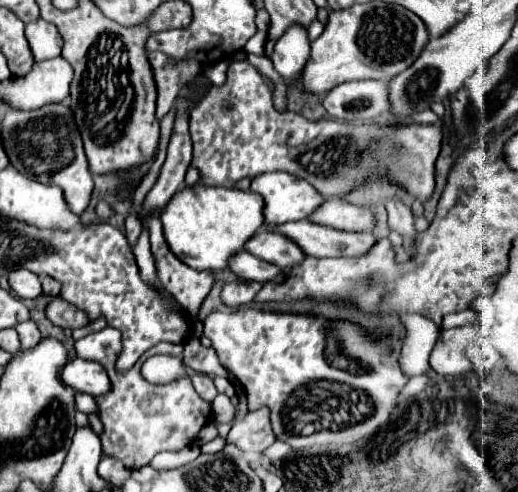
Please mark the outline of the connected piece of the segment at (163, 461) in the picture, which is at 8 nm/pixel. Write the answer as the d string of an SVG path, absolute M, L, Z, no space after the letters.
M199 444L187 446L181 452L161 452L151 460L151 466L157 470L169 470L169 468L177 468L177 466L185 466L189 462L193 462L199 456Z

